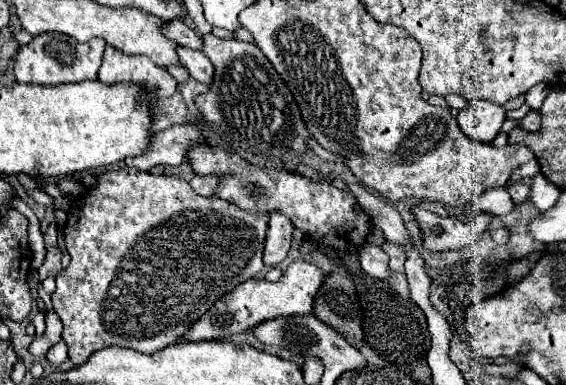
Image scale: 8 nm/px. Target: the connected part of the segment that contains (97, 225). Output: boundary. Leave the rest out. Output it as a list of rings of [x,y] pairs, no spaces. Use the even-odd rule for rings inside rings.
[[[132,167],[110,169],[110,171],[100,173],[96,187],[86,189],[86,193],[82,197],[78,197],[68,211],[64,235],[66,235],[66,249],[68,249],[72,261],[56,277],[56,291],[52,293],[52,307],[64,325],[62,339],[68,343],[70,359],[76,365],[82,365],[88,361],[88,357],[92,353],[96,353],[108,345],[120,345],[120,347],[128,347],[128,349],[134,349],[140,353],[154,353],[158,349],[164,349],[164,347],[176,343],[184,335],[184,331],[188,331],[188,327],[200,315],[204,315],[204,311],[208,311],[208,307],[212,307],[212,303],[216,303],[216,299],[220,299],[222,295],[226,295],[228,291],[232,291],[234,287],[244,283],[246,279],[252,279],[256,273],[260,273],[264,269],[262,251],[264,251],[266,229],[268,229],[268,215],[256,215],[256,213],[240,211],[236,205],[230,205],[218,197],[202,197],[188,185],[188,181],[184,181],[180,177],[172,177],[172,175],[160,175],[158,177],[152,173],[136,171]]]

